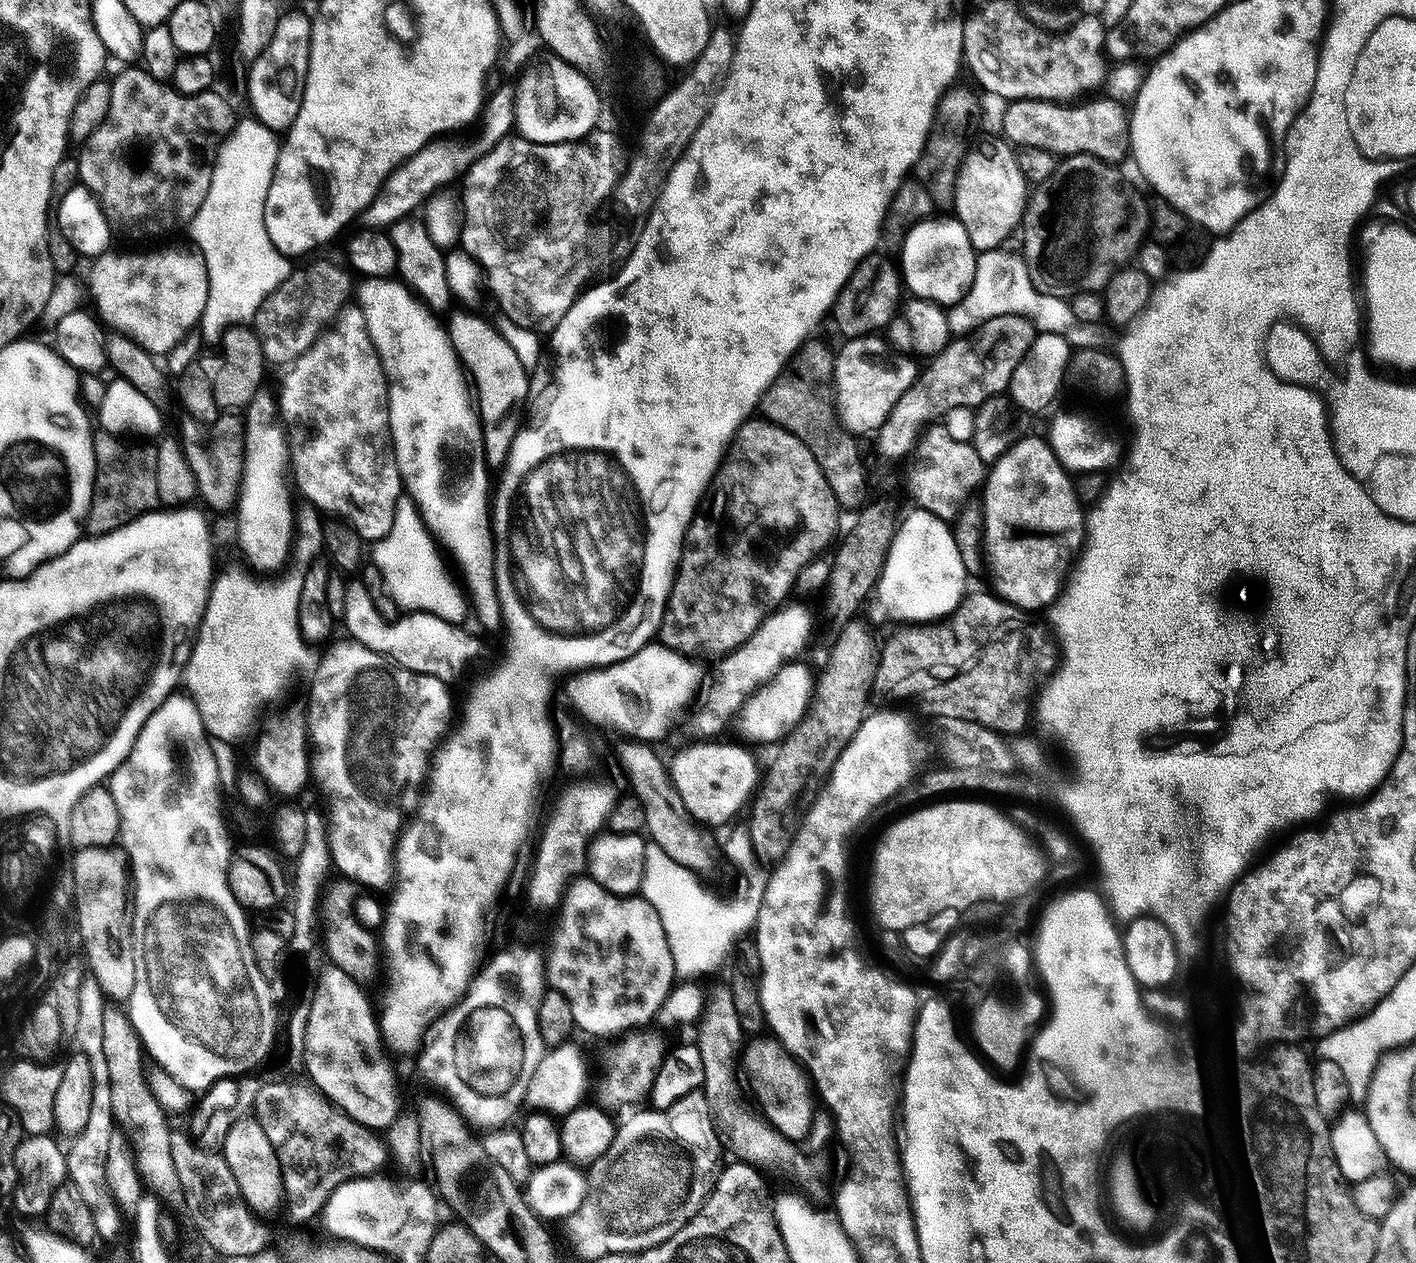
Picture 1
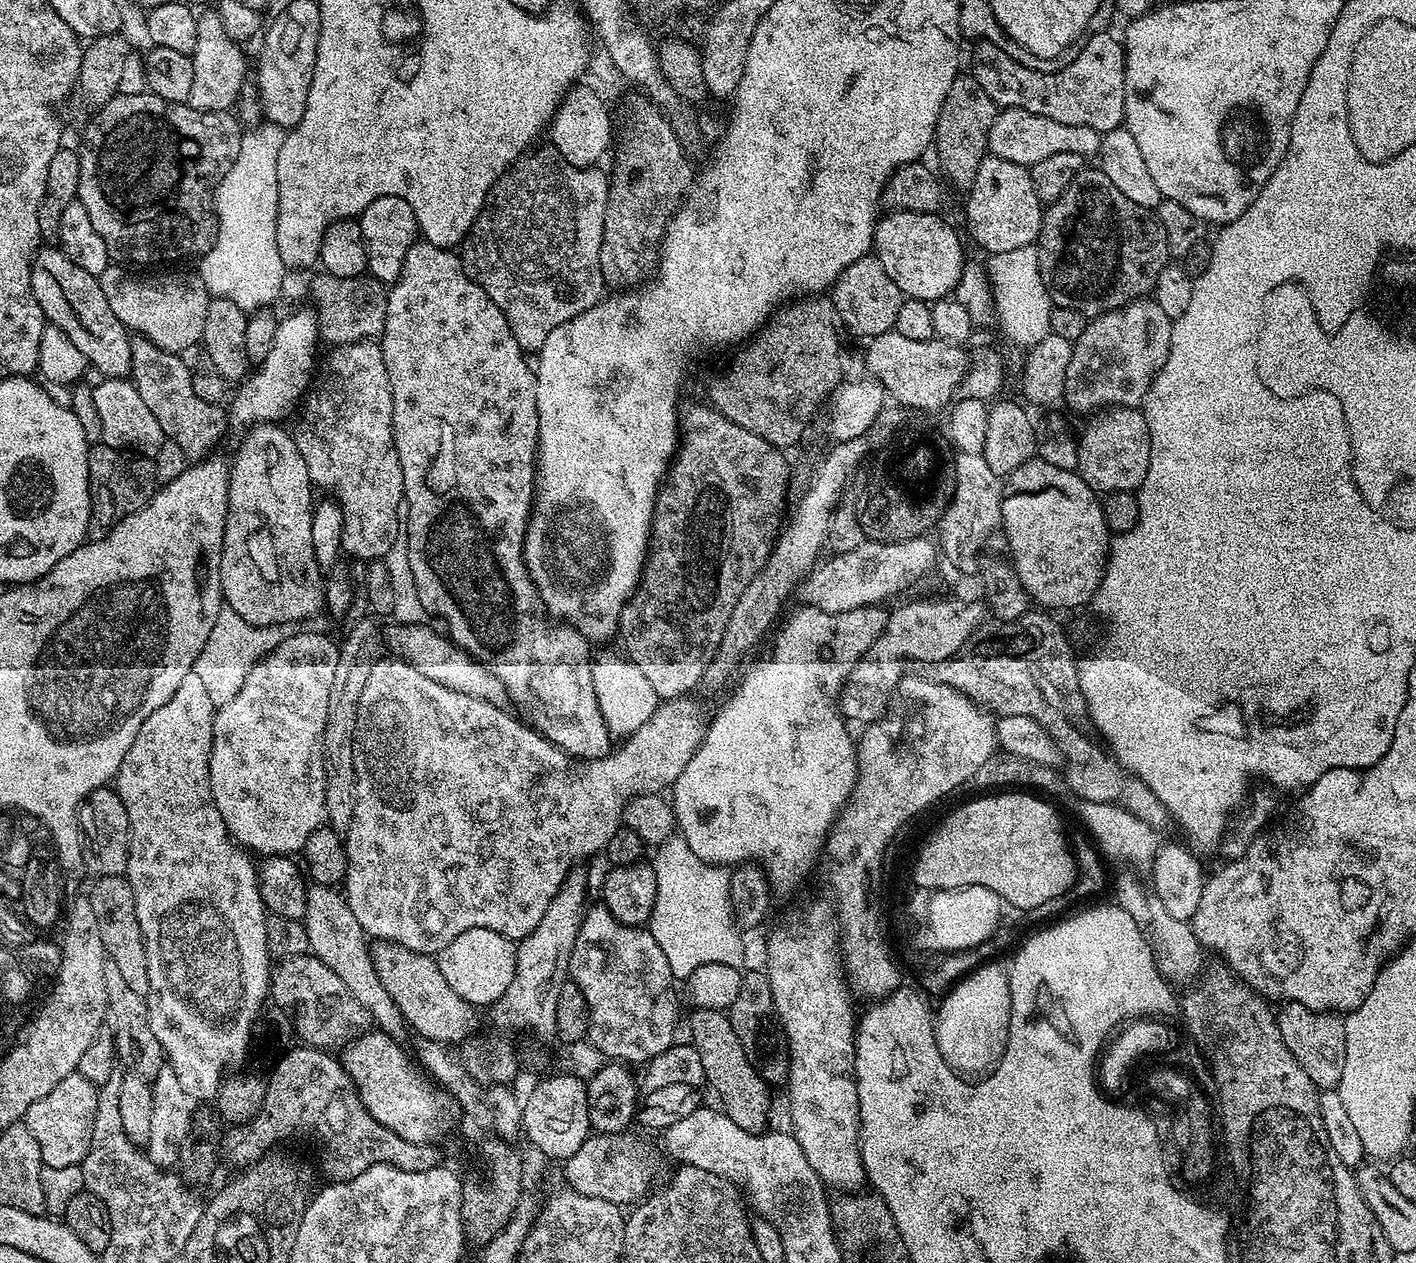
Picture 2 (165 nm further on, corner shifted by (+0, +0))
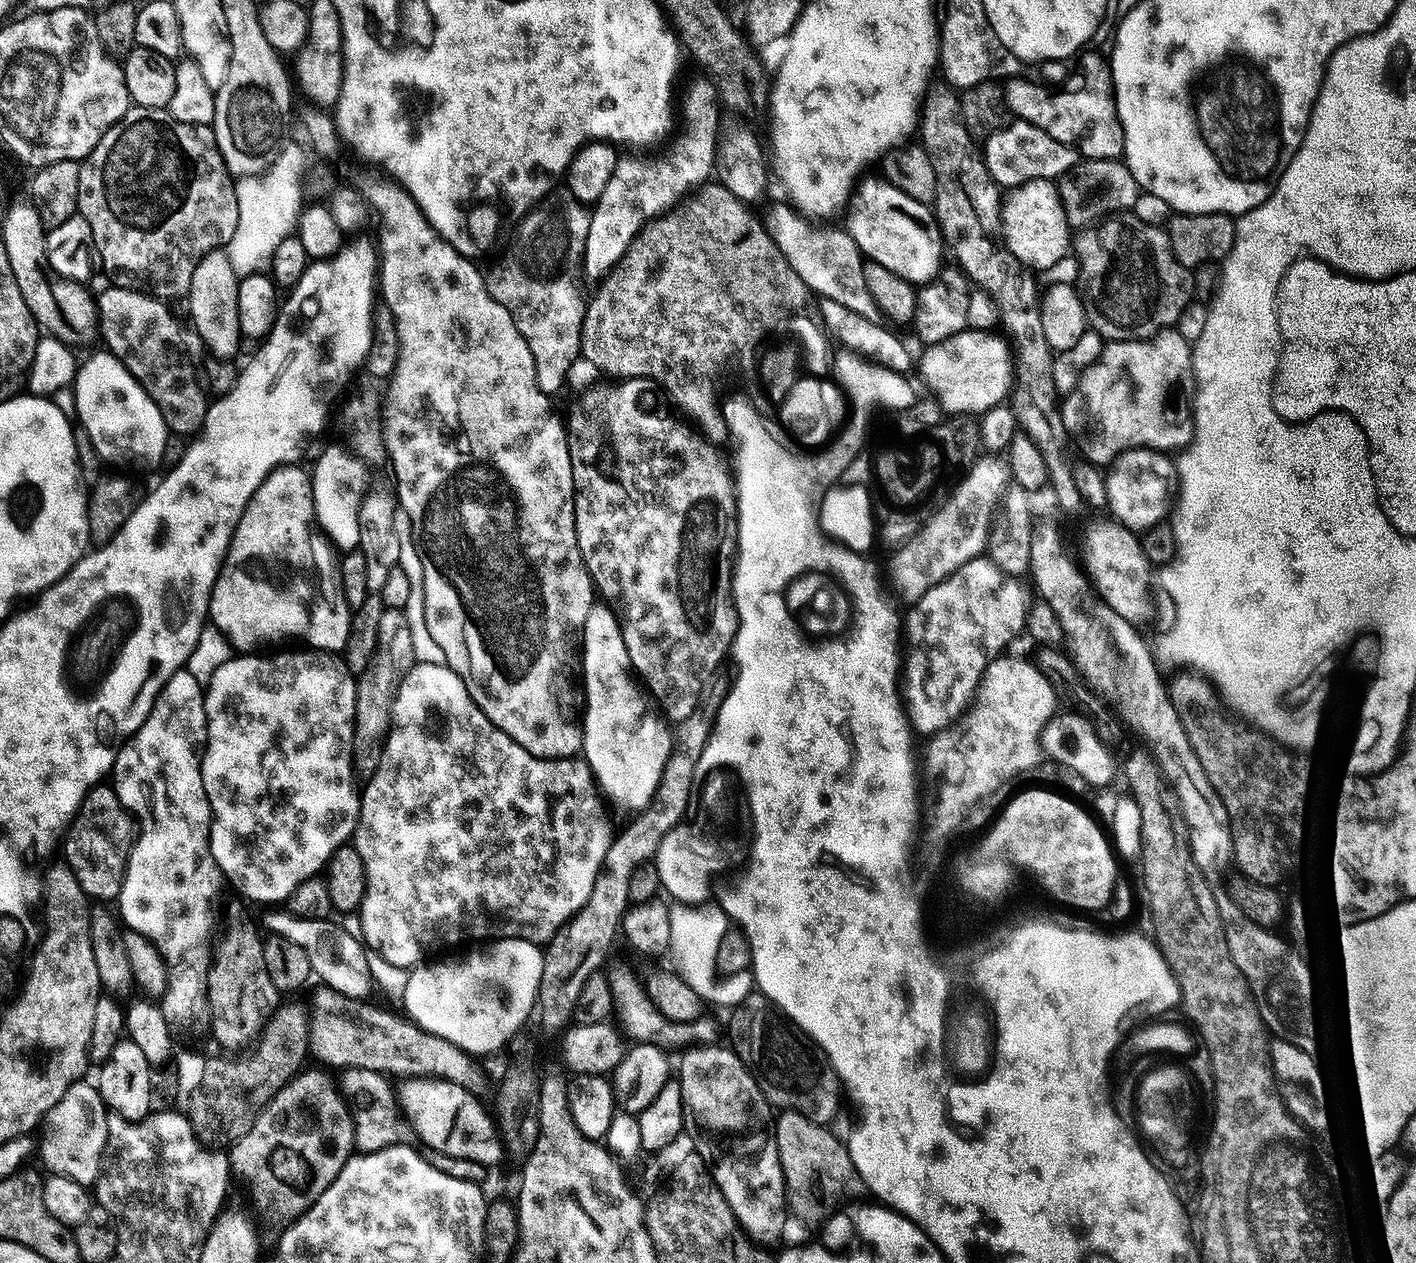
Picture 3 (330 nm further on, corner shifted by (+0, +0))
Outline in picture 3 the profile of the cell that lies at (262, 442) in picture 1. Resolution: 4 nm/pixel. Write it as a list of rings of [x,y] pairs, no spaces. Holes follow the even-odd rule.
[[[300,466],[273,468],[262,486],[254,490],[214,582],[208,603],[211,627],[228,637],[228,643],[240,654],[251,653],[255,644],[264,644],[267,640],[304,640],[300,642],[309,648],[340,654],[348,641],[353,609],[348,607],[342,594],[338,560],[335,555],[332,557],[333,545],[320,544],[322,536],[316,523],[312,477],[305,469],[303,472],[296,467]]]

